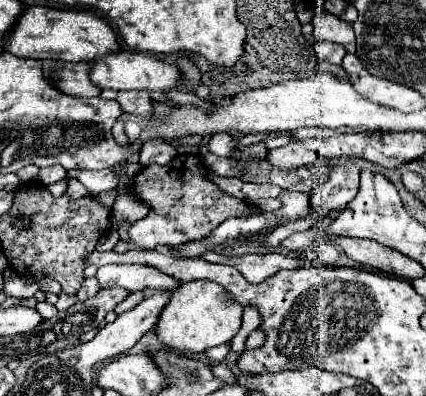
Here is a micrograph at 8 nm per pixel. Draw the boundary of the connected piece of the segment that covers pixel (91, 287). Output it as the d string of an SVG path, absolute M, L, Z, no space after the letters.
M94 276L94 278L86 278L84 280L84 284L82 284L82 288L78 290L78 302L82 302L82 300L88 300L90 296L94 296L96 292L100 290L100 282L98 282L98 278Z

